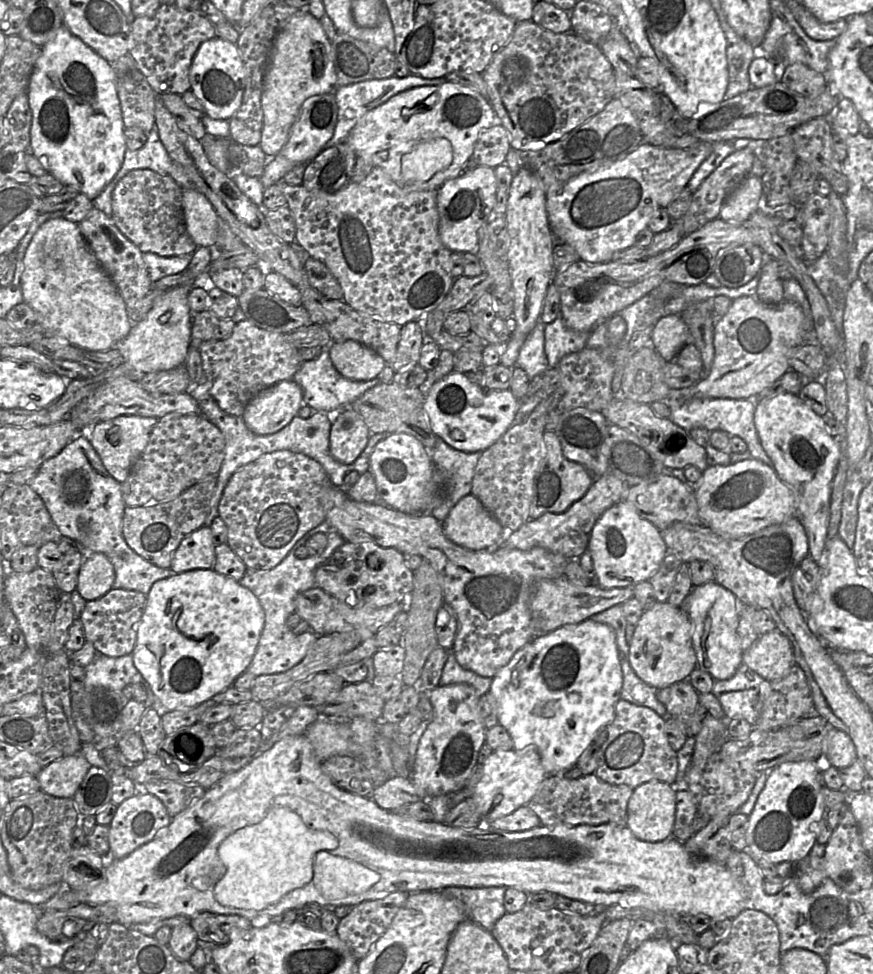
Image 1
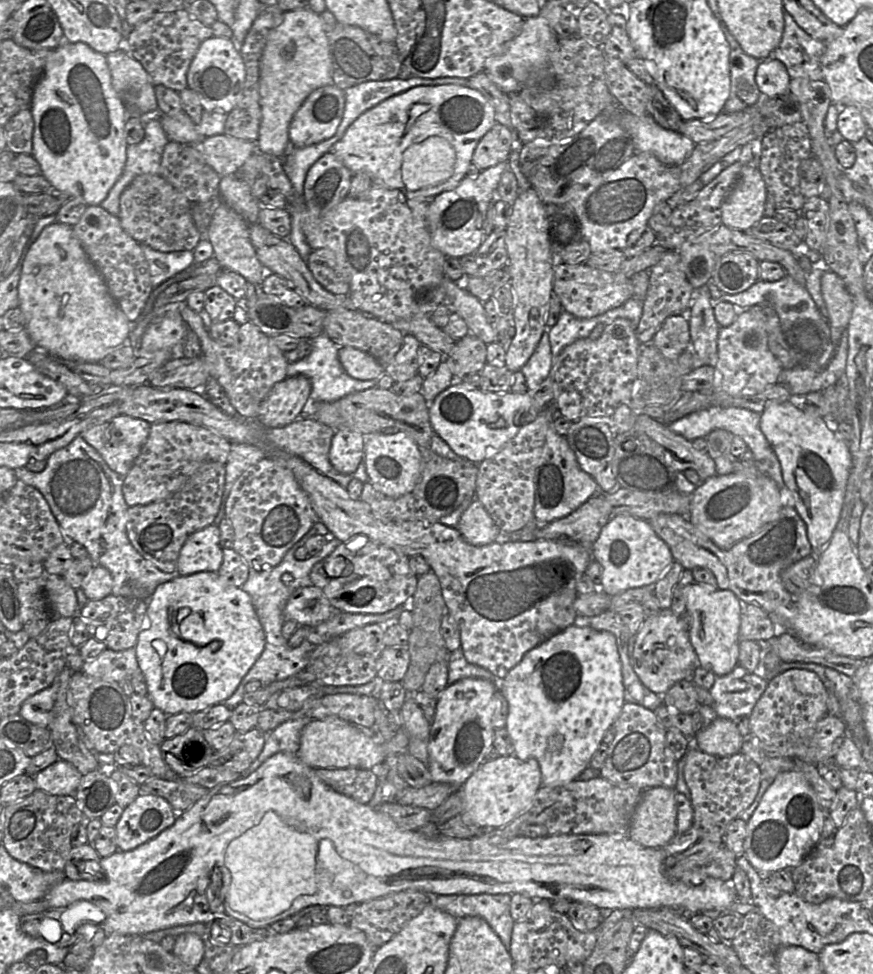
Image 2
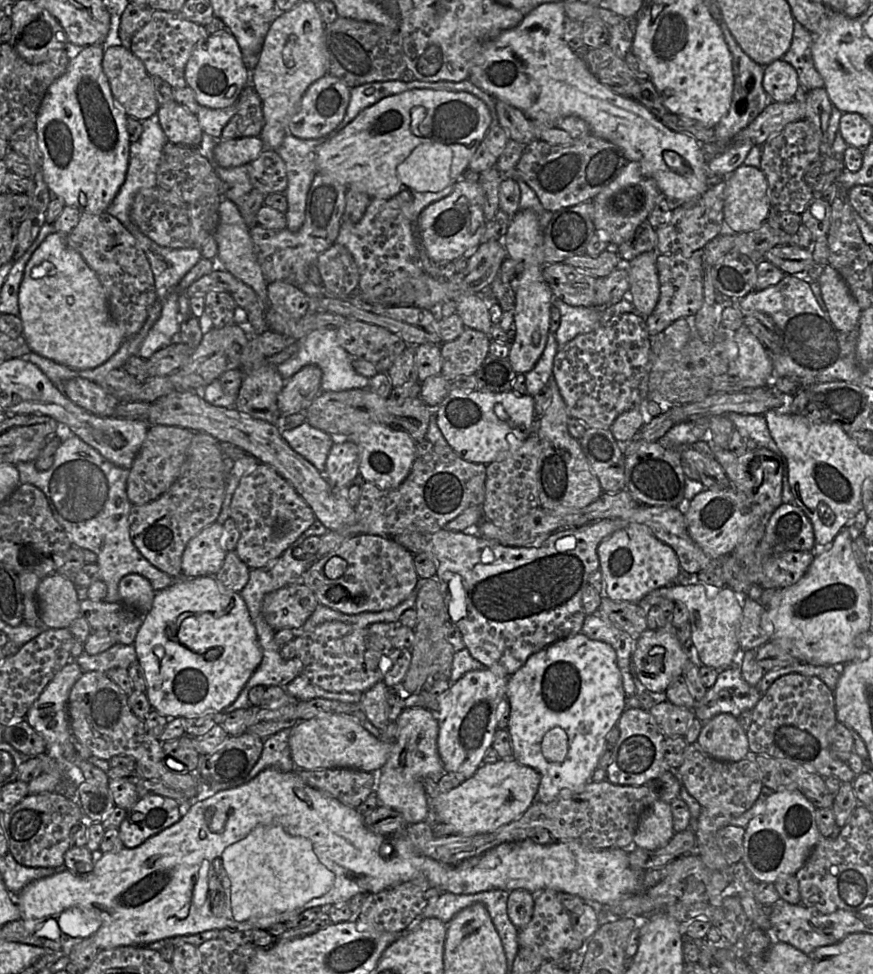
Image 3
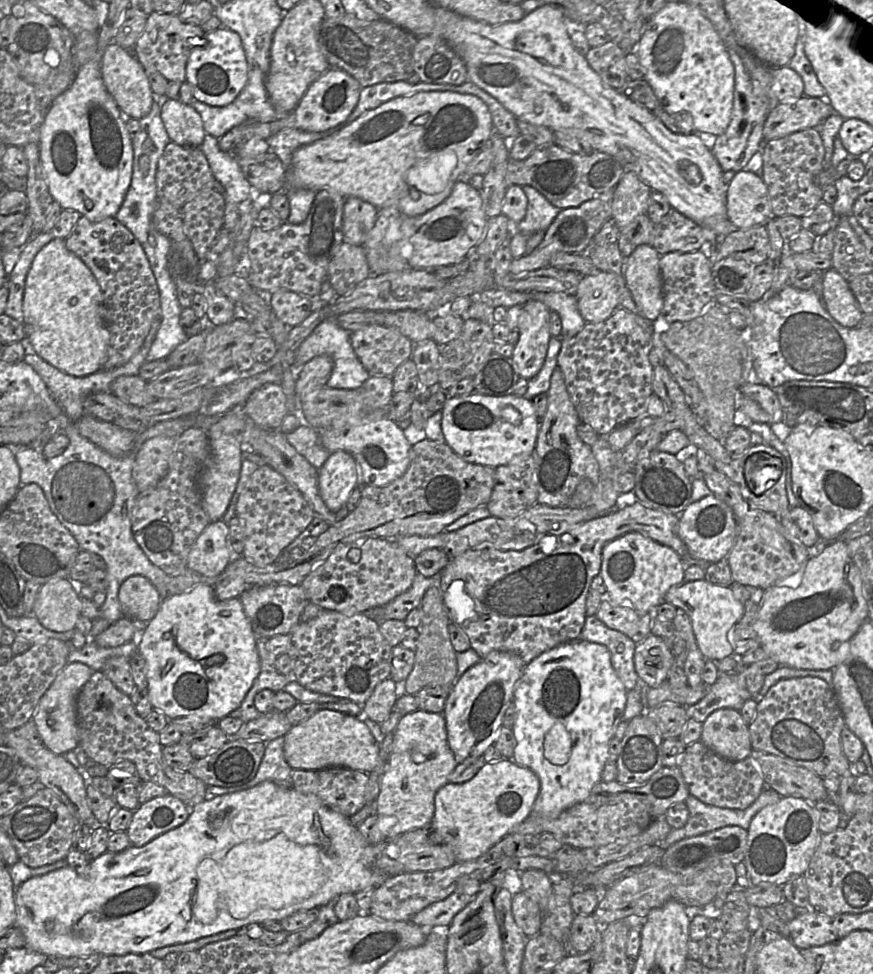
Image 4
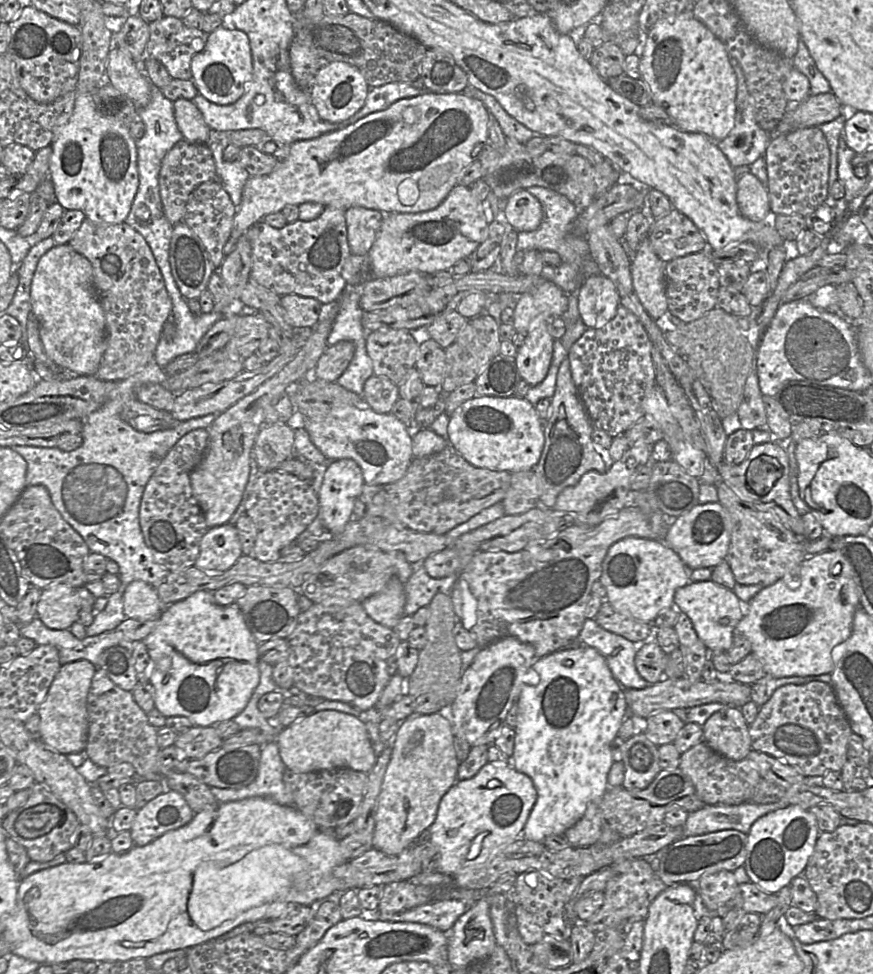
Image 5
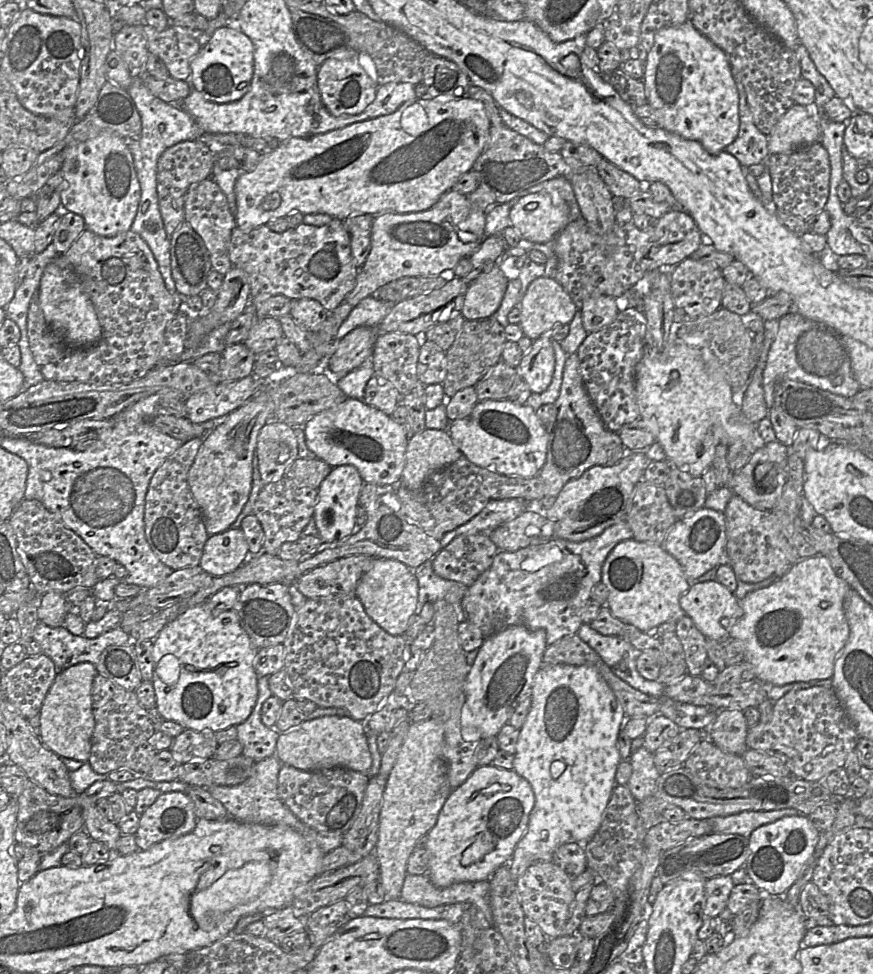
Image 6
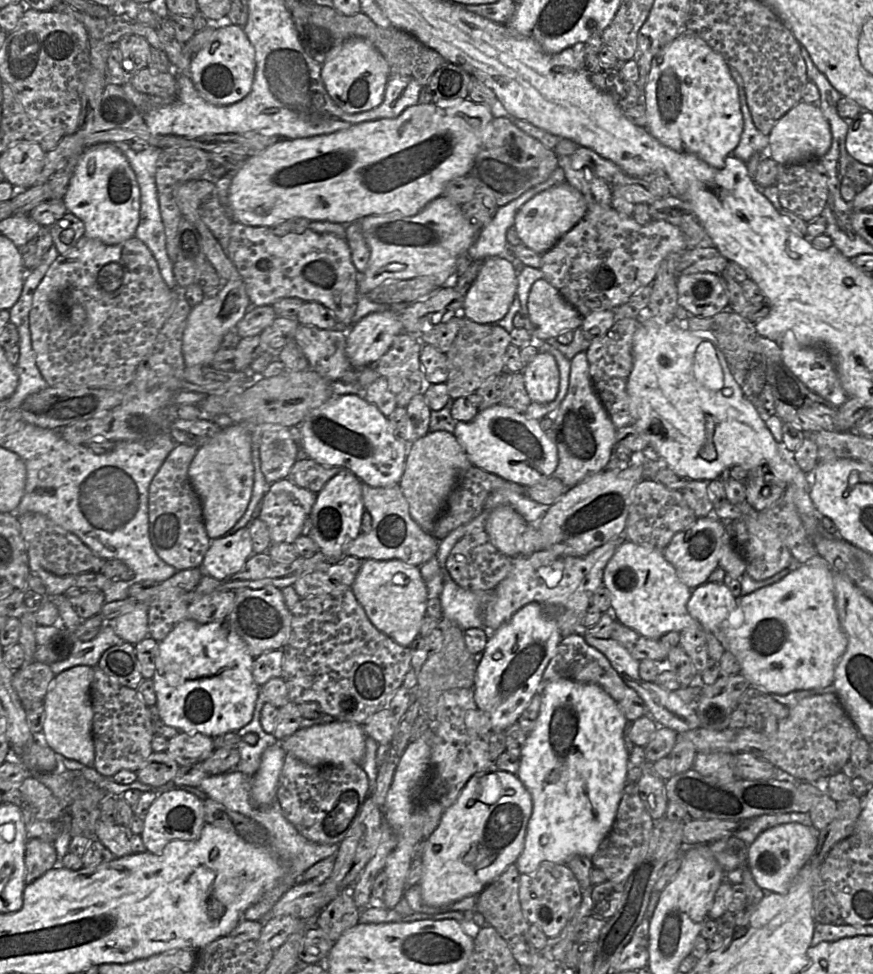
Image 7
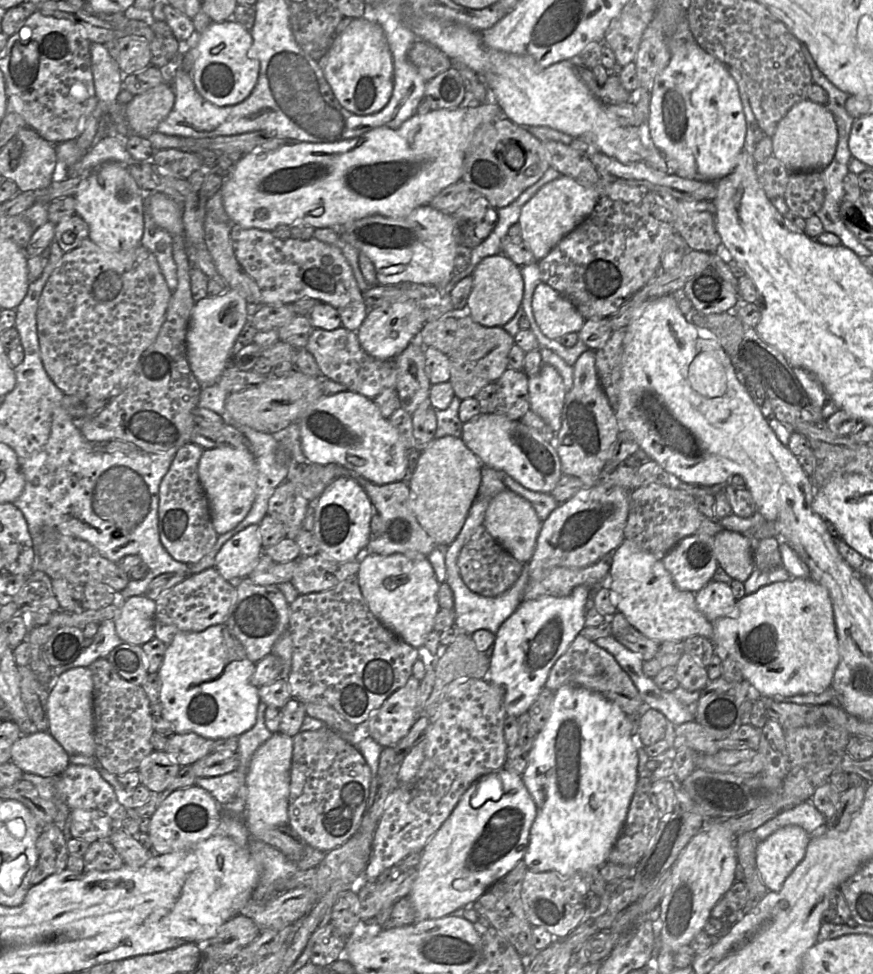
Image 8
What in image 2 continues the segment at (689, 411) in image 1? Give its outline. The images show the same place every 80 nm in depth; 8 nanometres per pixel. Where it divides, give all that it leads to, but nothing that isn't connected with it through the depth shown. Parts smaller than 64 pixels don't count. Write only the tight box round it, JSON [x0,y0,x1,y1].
[669,406,795,508]

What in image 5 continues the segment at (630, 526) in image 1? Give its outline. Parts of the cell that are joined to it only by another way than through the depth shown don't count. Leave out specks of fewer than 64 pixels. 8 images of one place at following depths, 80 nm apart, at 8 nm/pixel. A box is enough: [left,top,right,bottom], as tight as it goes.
[600,536,692,624]

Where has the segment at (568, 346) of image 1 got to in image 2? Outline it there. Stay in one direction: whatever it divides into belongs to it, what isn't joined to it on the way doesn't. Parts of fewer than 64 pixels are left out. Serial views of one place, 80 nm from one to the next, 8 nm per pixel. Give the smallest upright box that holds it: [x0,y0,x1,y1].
[548,310,602,358]

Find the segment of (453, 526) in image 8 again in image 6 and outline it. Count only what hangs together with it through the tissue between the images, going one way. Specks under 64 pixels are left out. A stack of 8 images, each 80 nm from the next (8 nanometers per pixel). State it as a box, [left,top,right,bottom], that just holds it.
[400,428,461,489]

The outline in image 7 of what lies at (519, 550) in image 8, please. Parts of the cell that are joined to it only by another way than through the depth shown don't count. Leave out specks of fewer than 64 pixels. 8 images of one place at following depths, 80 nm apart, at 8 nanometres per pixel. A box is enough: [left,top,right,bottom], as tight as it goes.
[485,505,529,555]

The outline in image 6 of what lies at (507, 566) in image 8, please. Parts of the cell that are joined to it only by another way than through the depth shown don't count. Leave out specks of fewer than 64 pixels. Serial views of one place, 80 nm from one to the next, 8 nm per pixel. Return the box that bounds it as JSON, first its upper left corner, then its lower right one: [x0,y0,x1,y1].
[433,533,497,587]

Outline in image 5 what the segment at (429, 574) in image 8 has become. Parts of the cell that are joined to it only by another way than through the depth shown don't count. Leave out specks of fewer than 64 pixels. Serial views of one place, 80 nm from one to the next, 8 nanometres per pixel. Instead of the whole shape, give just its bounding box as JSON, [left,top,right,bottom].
[361,576,405,629]

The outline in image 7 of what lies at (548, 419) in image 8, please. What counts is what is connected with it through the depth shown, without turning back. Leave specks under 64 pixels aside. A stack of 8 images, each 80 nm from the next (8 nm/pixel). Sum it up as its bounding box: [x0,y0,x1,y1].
[522,351,559,404]

